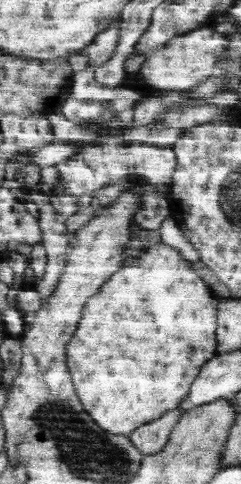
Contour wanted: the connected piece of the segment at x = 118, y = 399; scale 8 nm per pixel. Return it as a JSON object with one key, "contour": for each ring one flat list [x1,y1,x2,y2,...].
{"contour":[[161,241,160,244,146,246,136,256,134,258,123,258,122,267,118,268,114,274,110,274,106,282,102,284,101,290,85,303,82,308,80,322,78,322,78,328,76,328,76,332,73,332,70,337,70,342,66,347,68,368,70,368,71,376,74,378,74,386,76,386,76,392,80,396,84,408,90,412,92,418,104,430,126,435,130,434,132,430,138,428,141,424,156,420,168,411,174,411,176,404,188,392,188,386,194,380,194,376,200,373,202,366,206,365,206,362,209,362,217,355,215,352,216,314,220,302,220,299,216,297,211,287,196,274,191,262,186,260,176,248,172,248,168,244,163,244]]}

